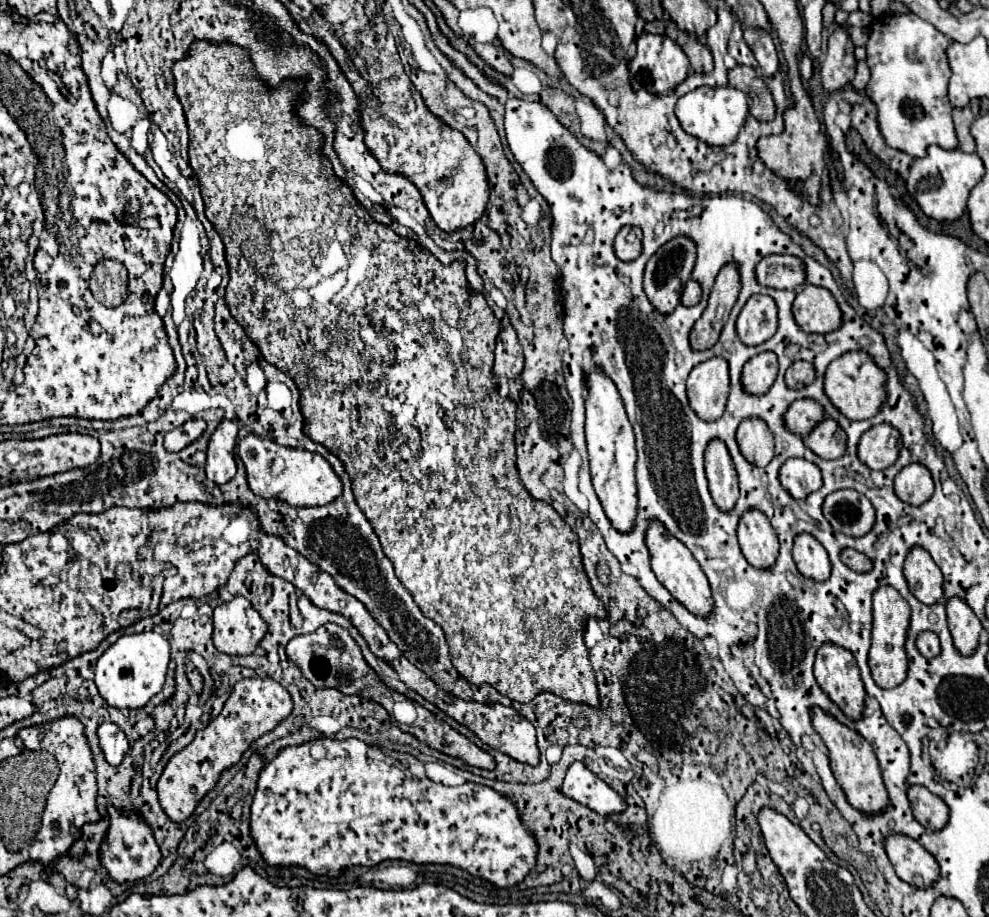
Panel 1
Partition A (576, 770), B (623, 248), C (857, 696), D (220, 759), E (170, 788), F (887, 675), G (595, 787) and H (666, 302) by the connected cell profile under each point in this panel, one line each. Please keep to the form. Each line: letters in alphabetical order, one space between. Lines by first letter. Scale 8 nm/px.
A G
B
C
D E
F
H

